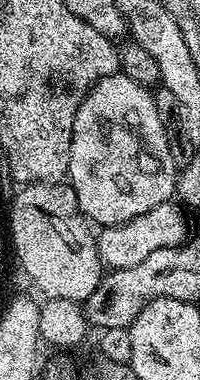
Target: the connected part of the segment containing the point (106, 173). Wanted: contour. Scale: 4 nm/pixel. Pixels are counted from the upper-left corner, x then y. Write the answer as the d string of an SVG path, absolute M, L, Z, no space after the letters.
M120 71L111 74L109 77L102 77L101 80L95 82L90 88L89 94L79 102L75 111L73 134L71 135L71 159L69 160L69 172L67 174L68 184L72 185L75 195L79 199L79 207L86 218L97 227L127 223L131 219L135 219L135 215L143 215L143 211L151 211L151 207L170 200L175 193L178 172L179 167L171 159L171 151L167 147L167 135L163 127L163 119L159 119L159 111L153 102L152 92L146 86L135 83L135 79L131 79L127 74Z

